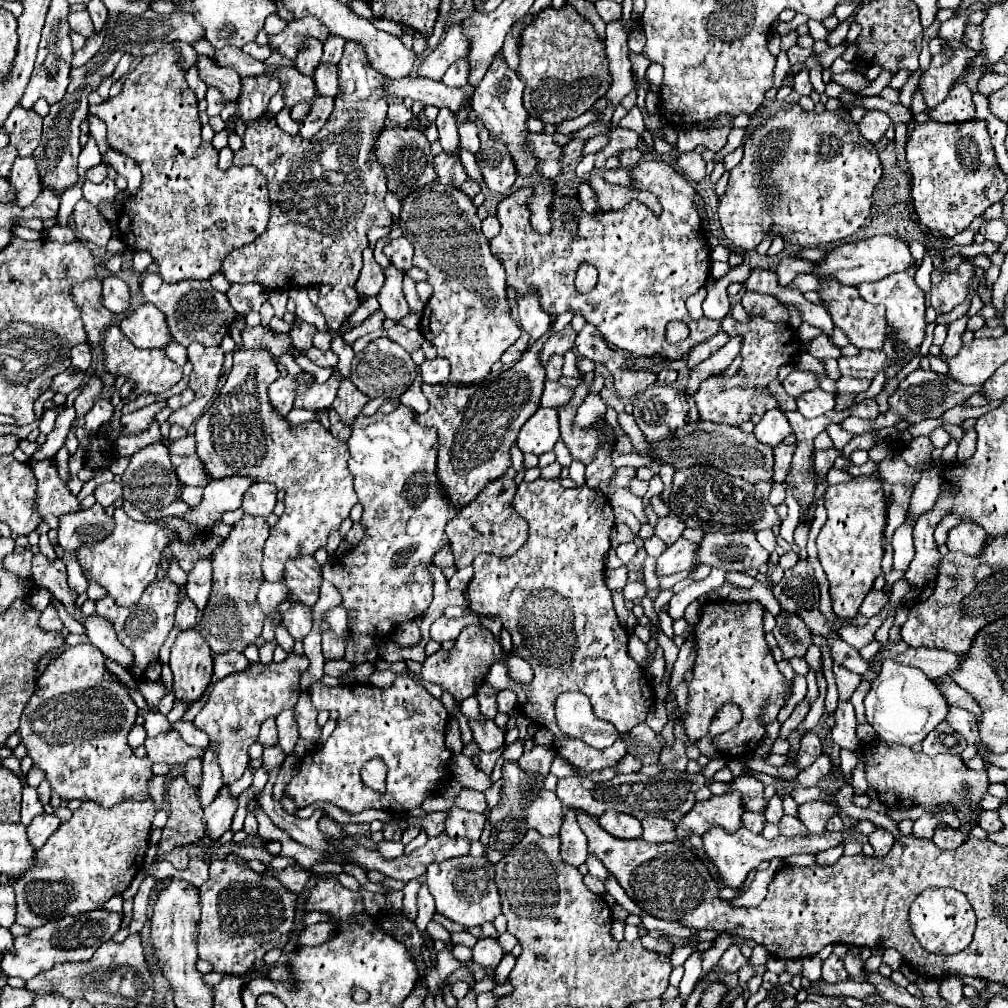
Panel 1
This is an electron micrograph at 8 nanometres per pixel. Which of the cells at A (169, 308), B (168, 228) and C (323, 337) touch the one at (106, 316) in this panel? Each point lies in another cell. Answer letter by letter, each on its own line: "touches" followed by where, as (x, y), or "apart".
A: apart
B: apart
C: apart

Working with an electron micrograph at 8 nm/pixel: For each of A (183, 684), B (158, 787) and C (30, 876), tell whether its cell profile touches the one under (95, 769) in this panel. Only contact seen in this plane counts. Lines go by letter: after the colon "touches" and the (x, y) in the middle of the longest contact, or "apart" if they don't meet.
A: apart
B: touches (146, 786)
C: touches (116, 803)

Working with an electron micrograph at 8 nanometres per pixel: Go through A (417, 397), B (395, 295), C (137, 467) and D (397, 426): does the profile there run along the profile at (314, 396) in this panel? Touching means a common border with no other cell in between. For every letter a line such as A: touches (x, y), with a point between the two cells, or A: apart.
A: apart
B: apart
C: apart
D: apart

